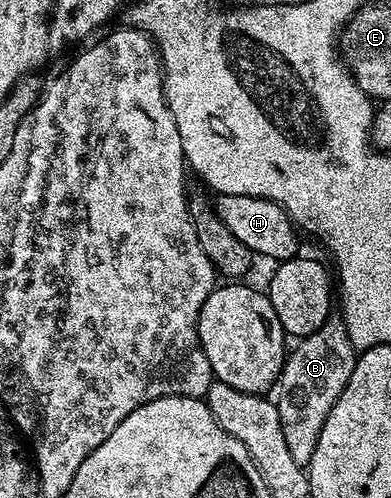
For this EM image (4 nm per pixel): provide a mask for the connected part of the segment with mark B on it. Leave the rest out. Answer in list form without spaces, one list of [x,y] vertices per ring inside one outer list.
[[[330,315],[323,325],[310,332],[311,334],[299,341],[284,357],[277,379],[280,397],[275,400],[285,442],[289,445],[293,460],[301,467],[310,463],[320,430],[324,427],[325,417],[344,391],[345,384],[349,382],[357,357],[340,315]]]

